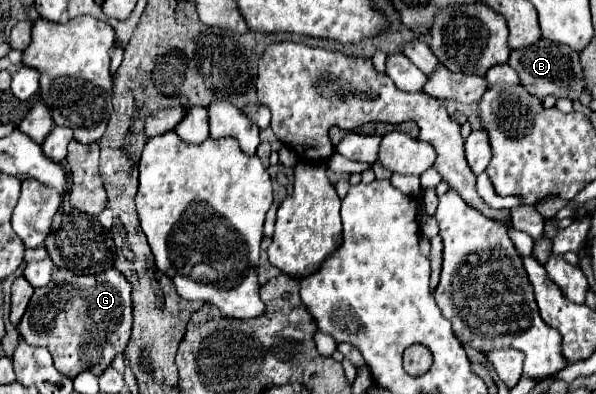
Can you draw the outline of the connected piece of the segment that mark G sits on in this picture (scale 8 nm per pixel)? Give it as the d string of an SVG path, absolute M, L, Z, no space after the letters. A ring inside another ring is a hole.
M57 268L47 286L37 288L17 330L31 346L45 346L57 370L75 378L83 370L101 376L113 358L125 352L131 334L131 286L119 270L85 276Z

